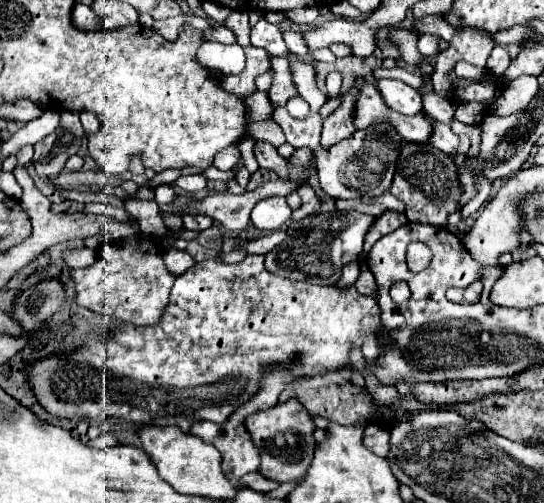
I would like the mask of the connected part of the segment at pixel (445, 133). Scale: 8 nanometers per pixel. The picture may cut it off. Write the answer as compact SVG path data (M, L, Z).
M434 122L434 138L428 144L442 150L442 152L452 154L452 152L456 152L460 138L448 126L444 126L442 122Z

